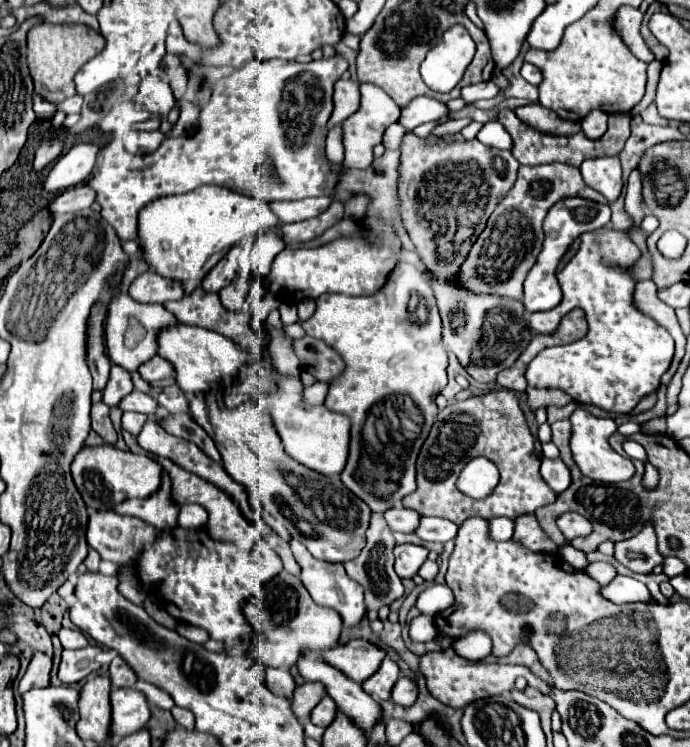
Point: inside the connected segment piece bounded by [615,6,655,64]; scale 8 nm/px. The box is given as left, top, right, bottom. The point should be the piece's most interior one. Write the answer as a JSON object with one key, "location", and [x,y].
{"location":[628,19]}

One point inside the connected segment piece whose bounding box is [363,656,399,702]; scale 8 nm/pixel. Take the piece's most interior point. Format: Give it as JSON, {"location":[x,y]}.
{"location":[380,685]}

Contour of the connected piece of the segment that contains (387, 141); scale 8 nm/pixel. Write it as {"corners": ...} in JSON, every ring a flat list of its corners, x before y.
{"corners":[[399,122,391,124,391,126,385,130,385,134,383,134,383,146,385,146,385,148,391,148,391,150,393,150,393,148,399,148,405,132,407,132,407,130,405,130]]}

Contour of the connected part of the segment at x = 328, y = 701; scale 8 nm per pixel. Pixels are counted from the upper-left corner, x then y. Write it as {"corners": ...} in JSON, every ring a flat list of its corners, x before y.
{"corners":[[325,696,317,706,315,710,311,712,311,722,321,726,321,728,327,728,333,720,335,720,335,714,337,714,337,704,331,696]]}

